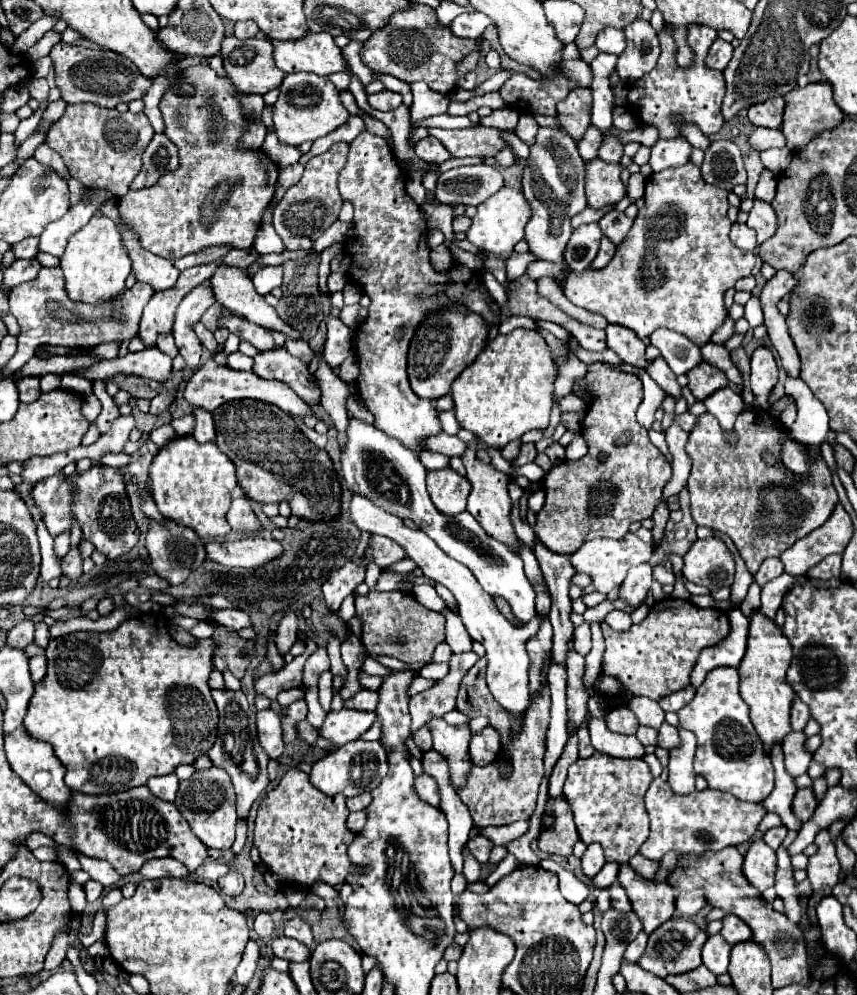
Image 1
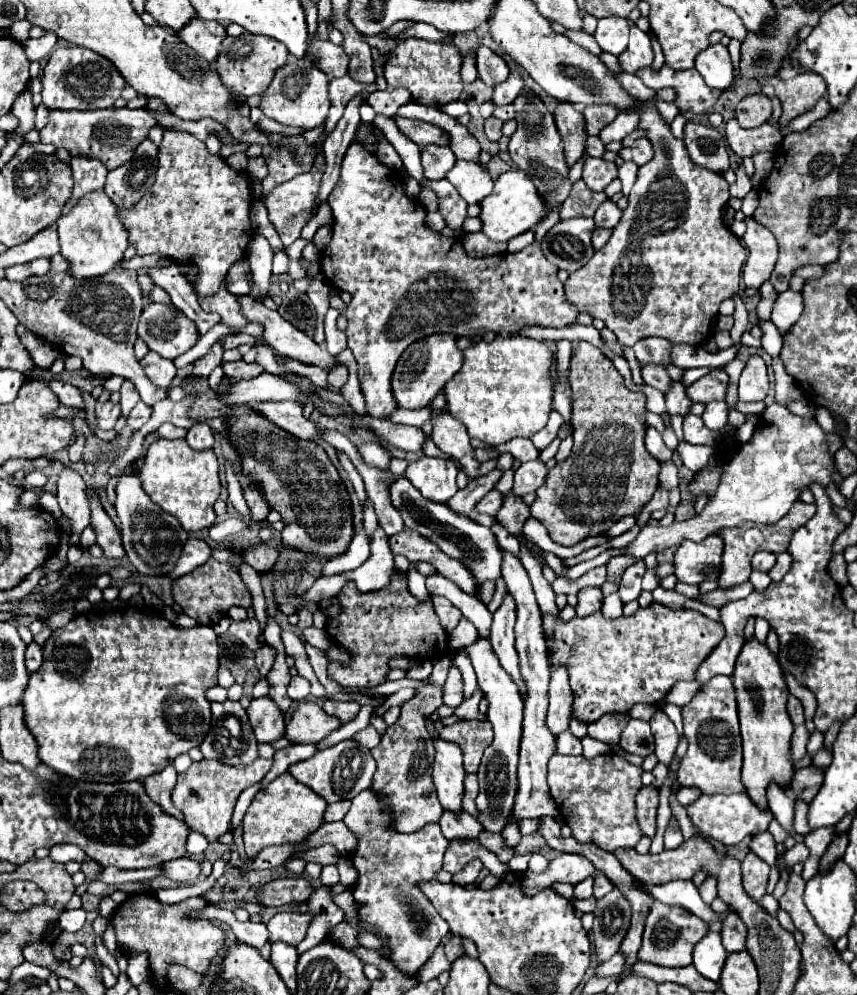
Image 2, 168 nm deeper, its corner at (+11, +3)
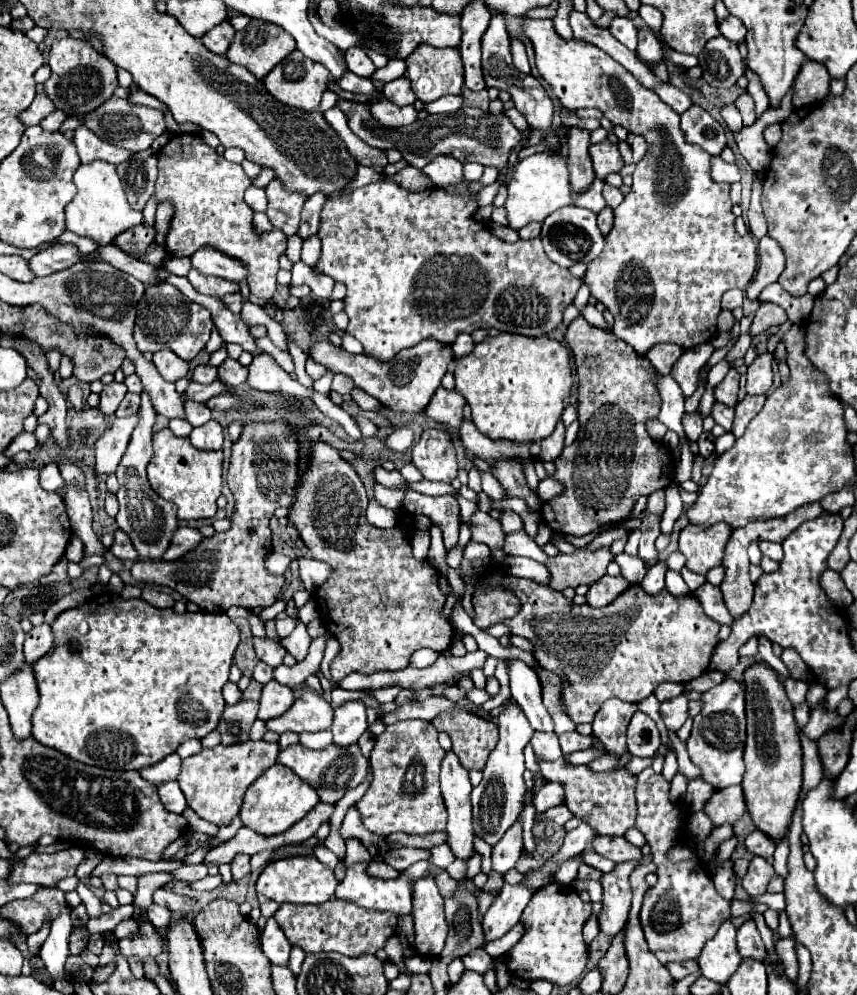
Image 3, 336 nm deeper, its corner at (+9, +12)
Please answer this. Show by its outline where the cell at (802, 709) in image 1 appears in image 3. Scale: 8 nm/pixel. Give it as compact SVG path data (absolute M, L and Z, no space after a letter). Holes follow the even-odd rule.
M785 678L785 692L787 692L787 696L789 696L789 700L791 700L791 704L803 704L805 702L805 694L807 694L807 684L805 682L801 682L801 680L795 680L795 678Z

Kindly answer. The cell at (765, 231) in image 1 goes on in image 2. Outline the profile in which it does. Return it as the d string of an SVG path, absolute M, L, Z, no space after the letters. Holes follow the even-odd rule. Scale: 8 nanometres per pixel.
M747 217L745 223L747 231L743 235L743 241L749 249L749 259L743 267L743 281L747 287L759 289L775 269L779 247L775 235L765 227L759 227L759 223L755 223L753 217Z

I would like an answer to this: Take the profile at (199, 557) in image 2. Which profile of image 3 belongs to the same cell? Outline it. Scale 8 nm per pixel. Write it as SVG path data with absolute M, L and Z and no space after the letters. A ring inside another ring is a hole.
M189 526L179 528L179 530L175 532L173 540L171 540L169 550L163 554L161 560L163 560L163 562L169 562L169 560L173 562L173 560L181 558L185 552L195 550L201 540L203 540L203 534L201 534L197 528L189 528Z

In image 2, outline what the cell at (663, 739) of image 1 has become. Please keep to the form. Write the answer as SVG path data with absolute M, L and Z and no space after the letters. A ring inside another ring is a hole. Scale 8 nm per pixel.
M657 709L657 713L651 719L651 731L655 737L655 755L661 763L669 765L673 755L675 755L675 745L679 741L679 733L675 729L675 725L671 723L671 719Z

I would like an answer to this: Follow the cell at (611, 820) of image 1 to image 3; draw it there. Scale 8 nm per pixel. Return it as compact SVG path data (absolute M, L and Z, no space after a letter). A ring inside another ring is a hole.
M565 756L553 762L539 764L541 774L549 782L559 782L565 790L565 806L573 812L575 818L587 822L601 836L623 836L635 824L637 806L635 806L635 774L621 766L609 772L593 772L587 764L573 766Z

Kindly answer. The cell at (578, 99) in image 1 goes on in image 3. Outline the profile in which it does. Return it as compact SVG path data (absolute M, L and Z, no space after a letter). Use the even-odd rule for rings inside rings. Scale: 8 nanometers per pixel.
M569 128L567 130L567 166L571 174L573 192L583 192L595 180L595 172L589 158L589 130Z

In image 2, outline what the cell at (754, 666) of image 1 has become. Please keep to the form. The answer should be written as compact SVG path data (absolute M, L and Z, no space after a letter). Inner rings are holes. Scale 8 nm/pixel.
M757 639L745 643L737 657L733 685L737 691L739 703L739 721L741 721L741 737L743 737L743 773L741 781L745 785L745 793L751 801L757 803L759 809L769 809L767 805L767 787L777 783L781 787L789 787L795 775L795 765L791 759L791 735L793 723L787 715L785 703L789 697L783 671L775 659L775 655L767 649L767 645Z

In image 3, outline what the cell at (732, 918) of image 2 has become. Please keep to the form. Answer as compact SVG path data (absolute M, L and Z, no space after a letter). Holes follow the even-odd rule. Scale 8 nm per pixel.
M747 920L741 924L741 928L737 928L737 950L743 958L763 960L765 946L753 920Z

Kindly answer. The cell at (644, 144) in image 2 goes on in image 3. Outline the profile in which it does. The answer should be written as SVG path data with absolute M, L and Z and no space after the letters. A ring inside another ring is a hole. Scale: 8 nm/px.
M629 134L627 142L629 142L629 146L633 148L633 162L639 162L639 160L645 156L645 152L647 152L647 142L645 142L645 138L643 138L643 136L637 136L637 134Z

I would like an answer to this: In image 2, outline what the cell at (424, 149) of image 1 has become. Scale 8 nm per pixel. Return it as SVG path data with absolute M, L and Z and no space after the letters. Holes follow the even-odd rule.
M431 145L421 149L421 163L423 163L423 175L427 181L439 181L445 179L447 171L455 165L455 155L449 147Z

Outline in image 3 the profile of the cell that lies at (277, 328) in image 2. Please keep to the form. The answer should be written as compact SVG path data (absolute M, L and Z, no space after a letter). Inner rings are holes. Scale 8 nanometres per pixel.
M427 338L425 342L419 342L417 346L401 350L395 358L389 362L377 362L375 358L369 358L365 354L351 354L343 350L341 346L333 346L331 342L315 342L309 348L309 356L325 366L329 372L343 372L353 378L355 386L377 398L381 404L397 410L397 412L419 412L423 410L435 390L441 384L441 378L449 372L449 368L455 362L453 350L449 344L443 344L435 338Z

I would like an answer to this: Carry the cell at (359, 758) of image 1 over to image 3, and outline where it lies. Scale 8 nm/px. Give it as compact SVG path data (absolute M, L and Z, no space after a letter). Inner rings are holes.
M295 744L295 746L281 750L277 756L277 762L285 764L299 778L303 778L307 784L311 784L317 790L321 802L331 802L331 804L341 800L349 788L355 788L361 782L365 782L369 768L371 768L369 758L363 756L359 744L353 744L353 746L333 746L331 744L323 750L311 750L311 748L305 748L301 744Z

